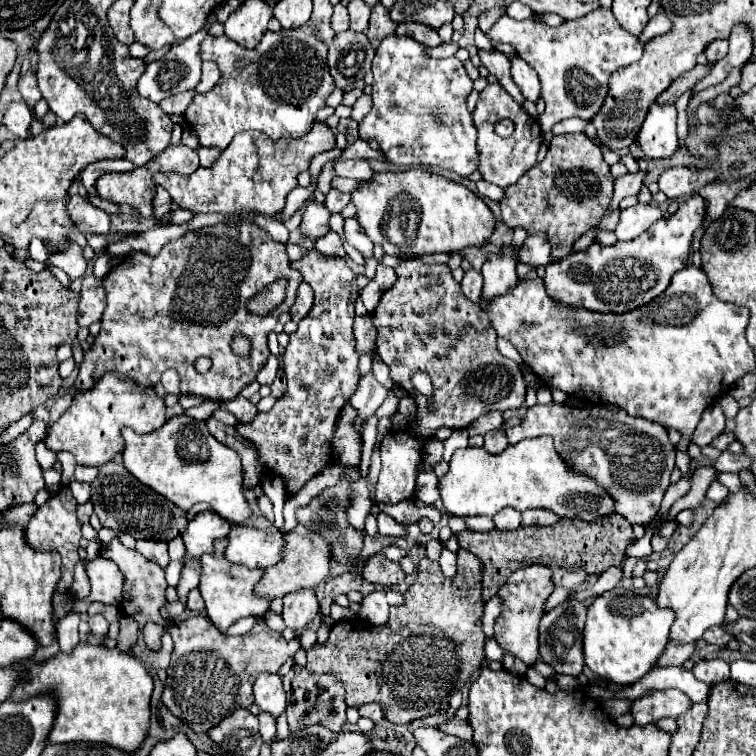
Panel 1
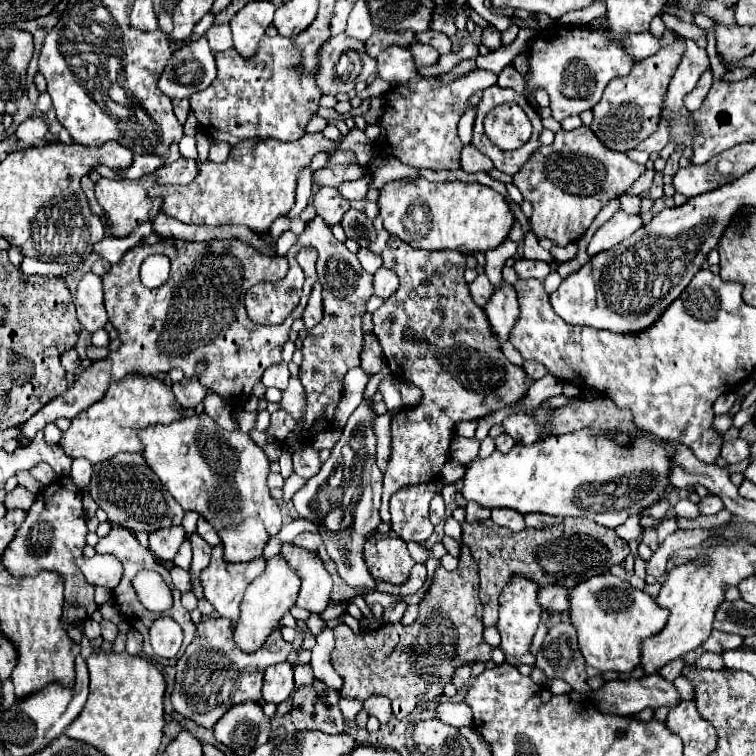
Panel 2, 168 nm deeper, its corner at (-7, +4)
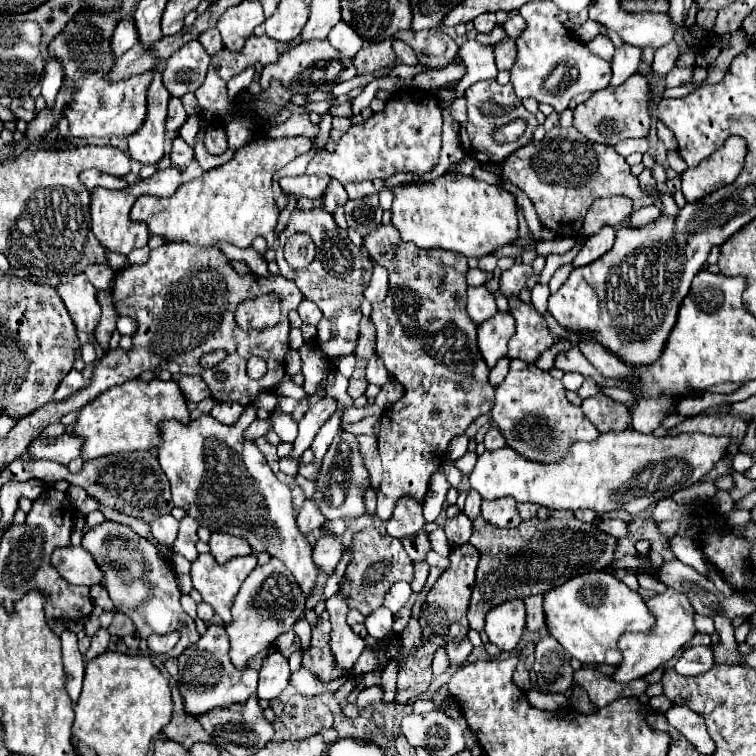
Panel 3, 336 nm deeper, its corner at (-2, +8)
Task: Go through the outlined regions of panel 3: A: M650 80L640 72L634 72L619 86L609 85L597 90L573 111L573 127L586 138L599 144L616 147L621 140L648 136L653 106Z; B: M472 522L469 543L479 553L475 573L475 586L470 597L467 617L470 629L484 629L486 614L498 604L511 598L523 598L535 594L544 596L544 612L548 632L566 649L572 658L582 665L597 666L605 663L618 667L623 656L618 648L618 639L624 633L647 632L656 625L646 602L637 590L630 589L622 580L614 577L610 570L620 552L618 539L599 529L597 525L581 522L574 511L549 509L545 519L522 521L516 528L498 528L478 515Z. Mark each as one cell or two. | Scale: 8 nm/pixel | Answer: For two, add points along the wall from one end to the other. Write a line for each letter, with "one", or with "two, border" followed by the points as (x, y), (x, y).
A: one
B: two, border (609, 569), (604, 568), (581, 573), (560, 585), (550, 588), (543, 595)

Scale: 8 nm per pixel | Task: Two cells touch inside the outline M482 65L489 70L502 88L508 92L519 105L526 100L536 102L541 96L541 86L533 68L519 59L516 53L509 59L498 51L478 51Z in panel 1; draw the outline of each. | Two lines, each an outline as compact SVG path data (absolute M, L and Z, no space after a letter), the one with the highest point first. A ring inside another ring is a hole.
M478 51L482 65L489 70L490 75L493 75L497 82L502 85L502 88L508 92L519 105L523 105L526 102L526 98L518 85L514 83L514 79L511 76L511 59L498 51Z
M516 53L511 58L511 76L526 100L535 103L539 99L541 86L536 71L533 71L524 60L519 59Z

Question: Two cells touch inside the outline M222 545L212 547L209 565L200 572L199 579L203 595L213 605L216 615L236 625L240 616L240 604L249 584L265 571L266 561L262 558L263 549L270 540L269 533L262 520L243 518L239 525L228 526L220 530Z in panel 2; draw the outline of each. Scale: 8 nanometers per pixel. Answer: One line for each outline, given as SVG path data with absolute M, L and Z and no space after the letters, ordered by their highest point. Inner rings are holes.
M251 517L243 518L239 525L228 526L218 533L222 540L222 557L226 562L232 564L249 562L249 560L262 557L263 549L270 540L269 533L267 533L262 520Z
M222 545L212 547L212 555L209 565L200 572L199 579L203 587L203 595L213 605L216 615L231 621L236 625L240 616L240 604L243 601L245 590L249 584L265 571L266 561L262 557L243 563L229 563L222 557Z

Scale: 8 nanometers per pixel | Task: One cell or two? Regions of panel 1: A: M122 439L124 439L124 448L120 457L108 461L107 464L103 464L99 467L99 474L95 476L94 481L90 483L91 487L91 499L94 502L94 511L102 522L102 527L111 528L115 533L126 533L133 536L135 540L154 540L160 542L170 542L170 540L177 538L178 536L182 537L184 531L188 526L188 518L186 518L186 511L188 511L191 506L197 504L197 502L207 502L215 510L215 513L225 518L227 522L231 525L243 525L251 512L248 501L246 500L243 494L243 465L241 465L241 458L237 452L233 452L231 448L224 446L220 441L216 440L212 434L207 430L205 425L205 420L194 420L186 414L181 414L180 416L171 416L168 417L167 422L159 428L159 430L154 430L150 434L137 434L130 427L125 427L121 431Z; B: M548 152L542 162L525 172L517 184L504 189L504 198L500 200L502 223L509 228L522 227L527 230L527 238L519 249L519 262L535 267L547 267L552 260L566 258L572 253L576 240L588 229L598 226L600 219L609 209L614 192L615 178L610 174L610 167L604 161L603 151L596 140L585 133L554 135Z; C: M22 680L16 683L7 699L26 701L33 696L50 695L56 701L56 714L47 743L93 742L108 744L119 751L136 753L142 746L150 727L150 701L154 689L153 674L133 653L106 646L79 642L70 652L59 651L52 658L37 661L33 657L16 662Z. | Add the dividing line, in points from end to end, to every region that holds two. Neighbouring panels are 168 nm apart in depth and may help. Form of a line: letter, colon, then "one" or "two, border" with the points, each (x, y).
A: two, border (119, 457), (122, 464), (139, 481), (151, 487), (185, 511)
B: two, border (528, 234), (537, 231), (543, 233), (550, 244), (550, 254), (555, 259)
C: one

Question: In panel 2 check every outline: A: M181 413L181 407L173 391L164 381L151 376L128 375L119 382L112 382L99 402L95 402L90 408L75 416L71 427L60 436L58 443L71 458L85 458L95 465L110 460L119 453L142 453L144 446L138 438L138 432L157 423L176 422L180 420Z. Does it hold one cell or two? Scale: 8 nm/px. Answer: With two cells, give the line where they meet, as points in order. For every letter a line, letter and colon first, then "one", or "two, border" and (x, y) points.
A: one

